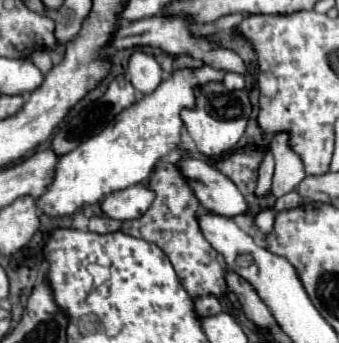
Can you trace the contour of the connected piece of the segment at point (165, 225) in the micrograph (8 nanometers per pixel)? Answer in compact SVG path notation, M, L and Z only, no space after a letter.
M166 160L158 162L150 176L150 188L156 192L156 198L154 198L150 210L146 210L146 214L142 214L142 218L124 222L122 232L130 234L134 238L154 242L158 248L162 248L164 254L170 258L178 278L182 280L182 286L186 288L186 292L192 298L206 296L206 294L212 294L212 296L226 294L226 290L228 290L226 272L228 270L226 270L220 254L210 246L210 242L200 232L198 214L200 214L202 206L200 206L198 198L194 196L194 190L184 180L180 168Z

